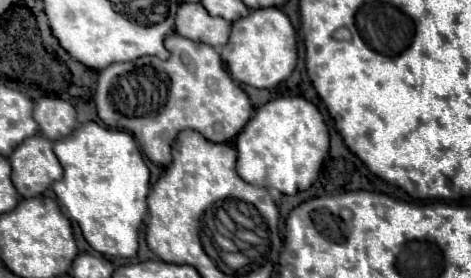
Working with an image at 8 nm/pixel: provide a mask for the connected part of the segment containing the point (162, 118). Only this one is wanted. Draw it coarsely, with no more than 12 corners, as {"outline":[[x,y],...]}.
{"outline":[[214,47],[106,67],[104,123],[172,161],[180,129],[230,143],[252,115]]}

